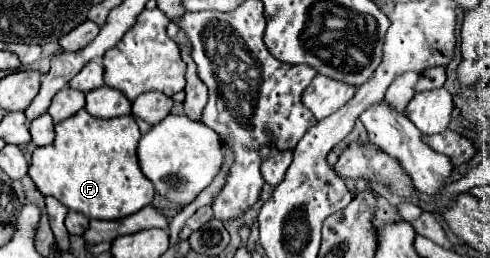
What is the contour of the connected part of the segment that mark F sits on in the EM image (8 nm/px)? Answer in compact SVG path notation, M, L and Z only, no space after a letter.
M86 110L76 112L68 120L56 124L56 138L50 146L40 146L32 154L32 162L28 166L28 176L34 180L36 188L44 196L54 196L66 208L82 212L88 218L100 220L118 220L130 216L152 202L156 190L154 184L142 174L136 160L136 146L140 140L138 124L134 116L118 116L118 118L94 118Z

